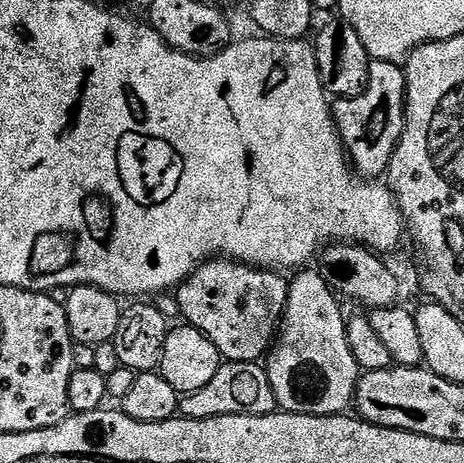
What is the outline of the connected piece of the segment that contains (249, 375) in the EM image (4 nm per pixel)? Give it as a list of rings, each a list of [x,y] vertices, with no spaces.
[[[221,361],[217,374],[198,392],[183,395],[180,400],[179,413],[194,420],[210,420],[218,416],[235,414],[253,414],[266,416],[277,413],[274,388],[270,388],[270,376],[260,362]]]

